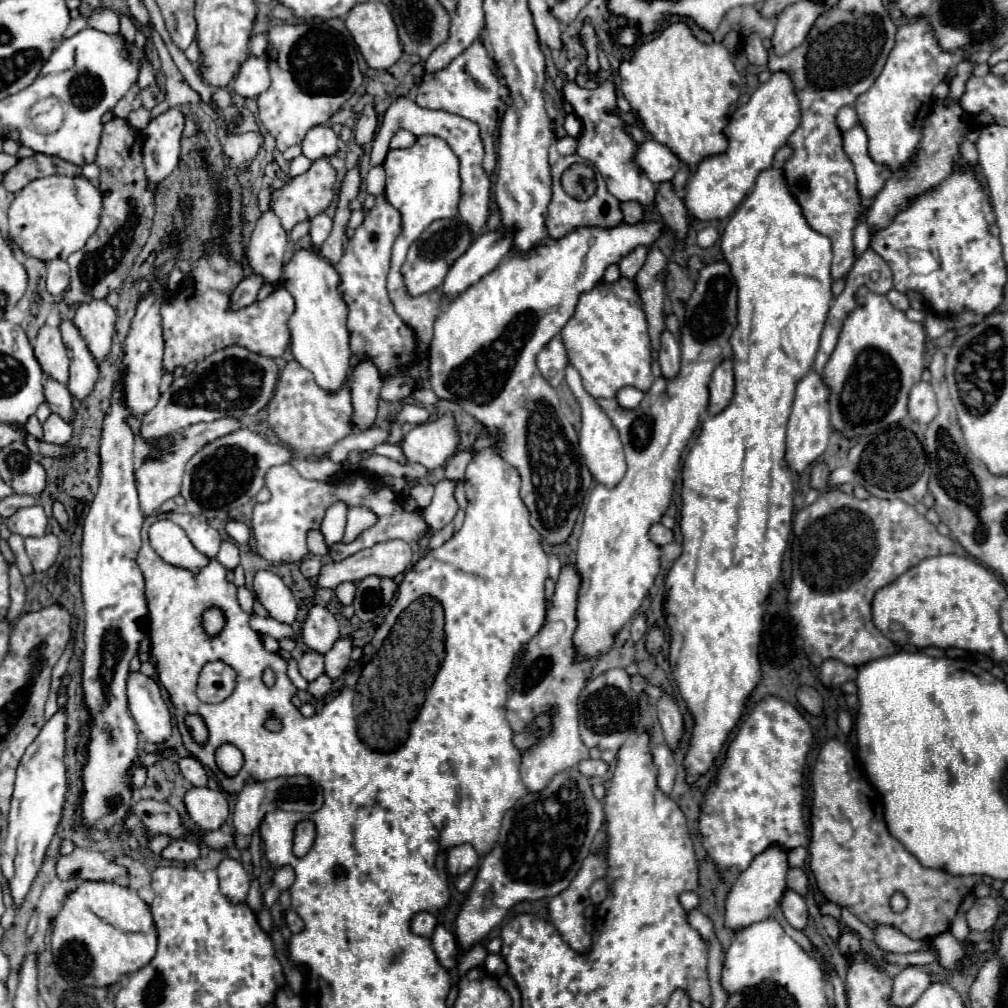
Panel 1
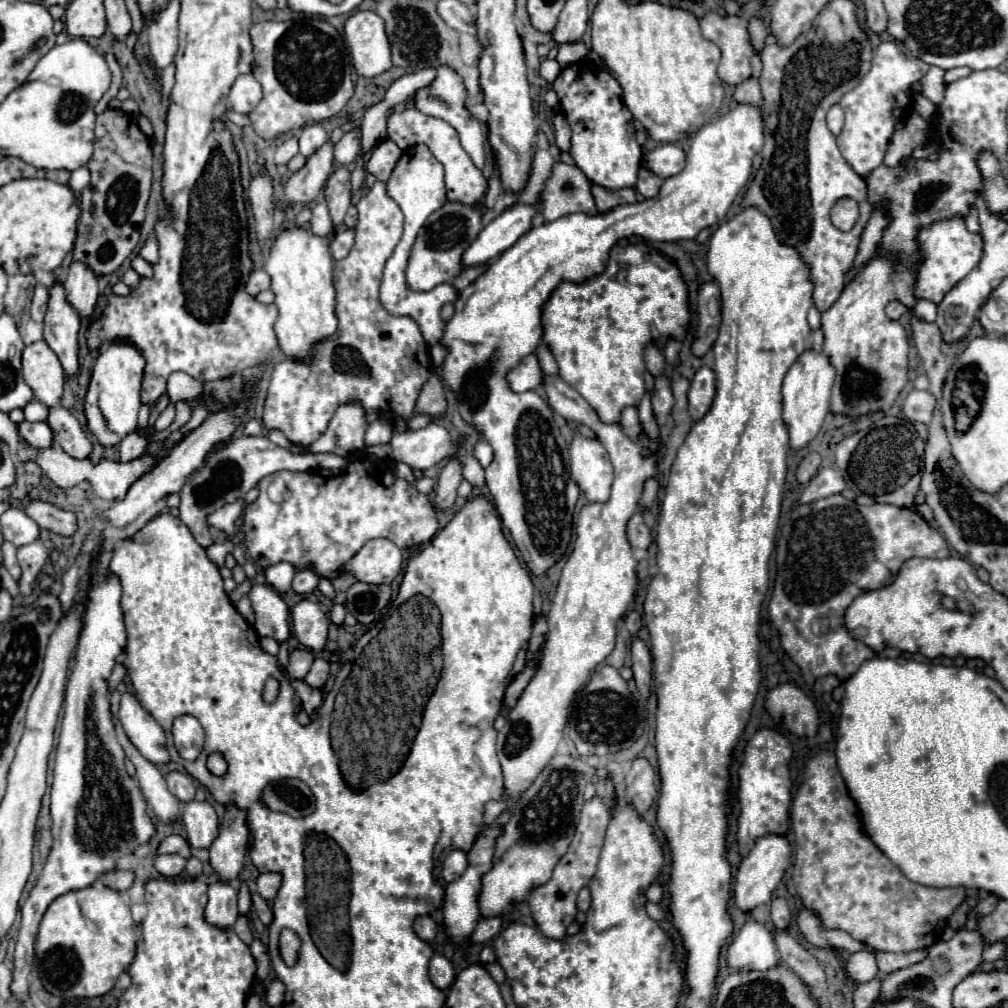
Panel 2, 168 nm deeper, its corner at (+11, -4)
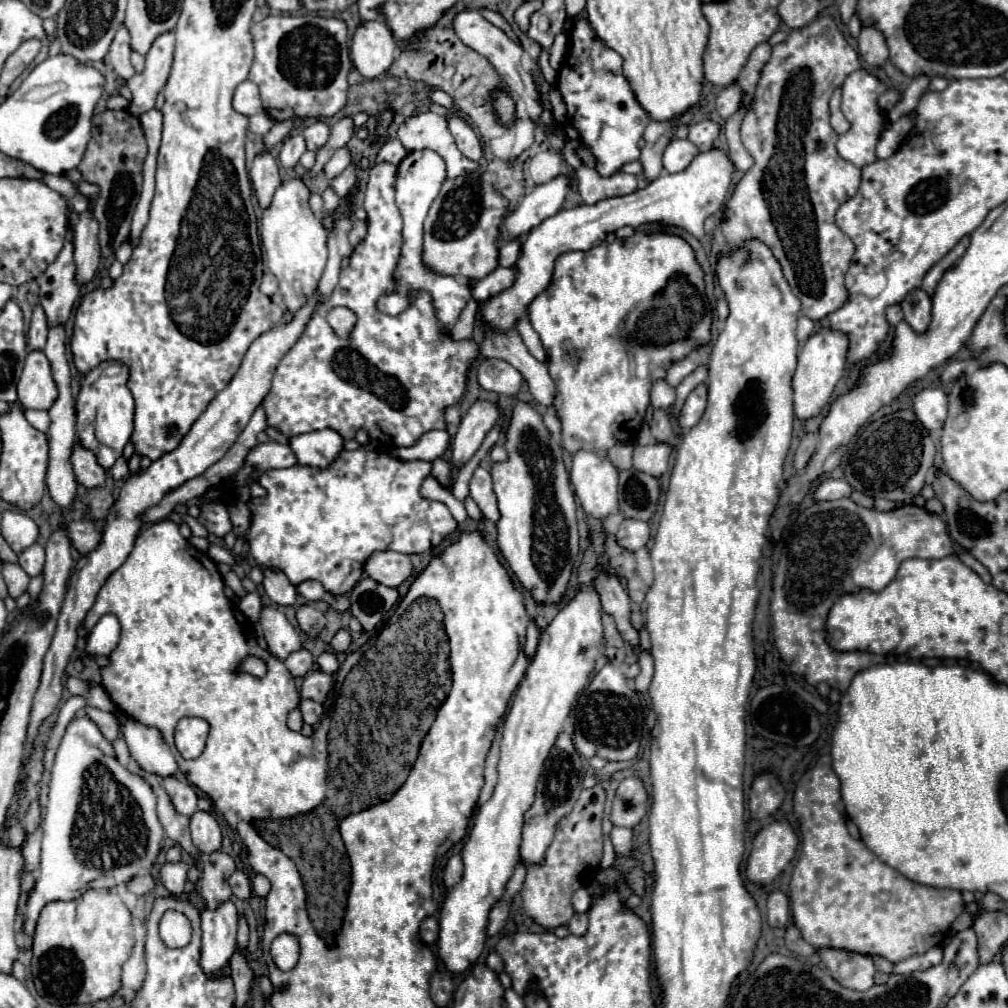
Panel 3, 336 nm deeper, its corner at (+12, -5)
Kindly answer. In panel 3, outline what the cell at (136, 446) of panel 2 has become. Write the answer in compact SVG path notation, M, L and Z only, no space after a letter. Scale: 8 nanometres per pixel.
M121 456L121 458L117 458L117 462L113 464L111 472L113 472L113 478L115 478L115 480L123 480L123 478L127 478L127 476L129 476L129 466L127 466L127 460L125 460L123 456Z

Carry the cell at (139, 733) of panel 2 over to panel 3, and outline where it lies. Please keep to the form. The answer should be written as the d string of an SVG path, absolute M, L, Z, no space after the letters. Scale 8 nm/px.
M133 718L123 724L123 736L129 746L131 758L147 772L159 776L173 776L177 762L161 738L161 732L153 726L145 726Z

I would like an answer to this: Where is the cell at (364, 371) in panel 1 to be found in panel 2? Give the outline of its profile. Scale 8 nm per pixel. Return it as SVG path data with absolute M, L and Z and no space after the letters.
M358 403L340 405L328 423L326 433L306 447L308 453L334 453L340 457L352 457L364 449L366 413Z

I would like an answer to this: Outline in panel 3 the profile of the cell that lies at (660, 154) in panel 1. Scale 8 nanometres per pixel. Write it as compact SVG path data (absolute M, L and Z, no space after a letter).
M671 140L669 146L665 148L663 154L663 166L667 172L681 172L687 168L687 164L691 164L691 160L695 158L695 152L699 152L699 148L689 142L689 140Z

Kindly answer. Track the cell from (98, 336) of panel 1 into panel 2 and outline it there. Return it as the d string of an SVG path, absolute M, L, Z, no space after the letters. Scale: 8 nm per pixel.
M72 261L64 287L66 297L74 305L74 309L82 317L90 317L98 301L98 277L88 271L88 265Z

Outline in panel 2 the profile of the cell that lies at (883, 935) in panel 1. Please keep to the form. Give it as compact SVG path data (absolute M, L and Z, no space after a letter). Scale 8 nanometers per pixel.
M858 951L858 953L852 953L848 959L846 959L846 975L850 979L854 979L856 983L868 983L876 977L878 973L878 967L876 967L876 959L870 951Z

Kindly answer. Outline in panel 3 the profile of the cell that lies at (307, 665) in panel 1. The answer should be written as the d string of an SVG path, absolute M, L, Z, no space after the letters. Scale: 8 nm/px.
M297 650L285 660L285 666L293 676L305 676L313 668L313 656L309 650Z

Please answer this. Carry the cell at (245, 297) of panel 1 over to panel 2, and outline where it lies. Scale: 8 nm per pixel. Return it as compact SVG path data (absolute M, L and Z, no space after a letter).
M256 269L246 283L246 291L250 295L258 295L260 291L266 291L266 289L270 289L270 275L264 269Z

